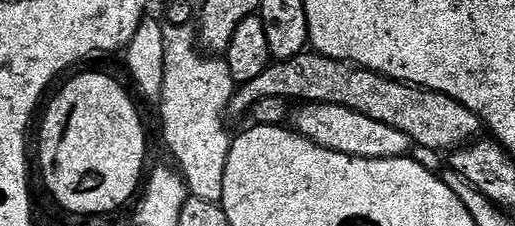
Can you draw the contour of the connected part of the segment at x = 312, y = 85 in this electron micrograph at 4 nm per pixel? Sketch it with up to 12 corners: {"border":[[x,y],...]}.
{"border":[[317,52],[274,62],[230,98],[360,112],[415,147],[457,150],[484,130],[440,92]]}

